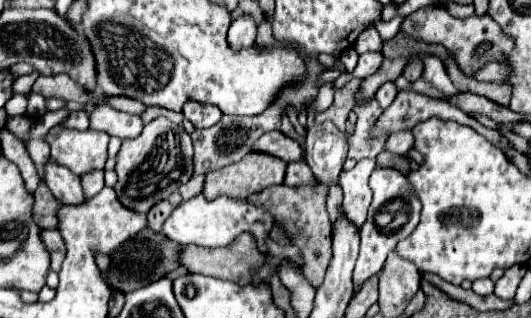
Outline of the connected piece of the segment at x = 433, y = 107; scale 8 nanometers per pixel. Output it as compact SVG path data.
M411 88L399 90L395 102L393 102L393 104L383 112L383 116L377 120L373 132L375 132L375 134L391 134L391 132L399 132L399 130L411 130L415 124L419 124L419 122L423 122L423 120L427 120L427 118L431 118L431 116L439 116L439 118L443 118L443 120L455 120L455 122L459 122L459 124L467 124L467 126L475 128L479 134L485 136L487 140L502 151L512 148L512 145L502 134L498 131L481 126L477 120L473 120L471 116L467 116L463 110L459 110L459 108L447 104L445 100L435 100L435 98L425 96L425 94L419 94L419 92L411 90Z

